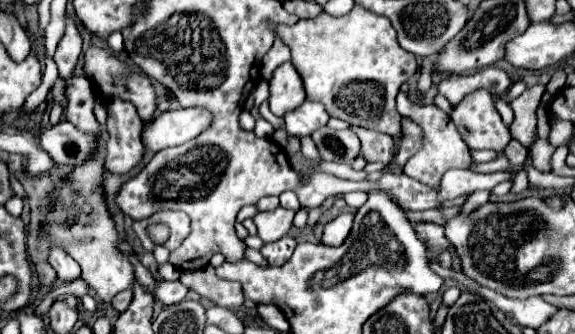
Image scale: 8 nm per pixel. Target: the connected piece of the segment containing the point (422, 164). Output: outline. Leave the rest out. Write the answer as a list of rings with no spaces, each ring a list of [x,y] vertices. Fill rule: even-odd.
[[[403,92],[397,94],[397,110],[401,116],[413,120],[421,130],[423,130],[423,146],[417,154],[413,154],[409,158],[409,162],[405,164],[403,172],[431,188],[439,188],[439,180],[443,178],[443,172],[451,170],[451,168],[461,168],[461,170],[471,170],[471,164],[473,164],[473,158],[471,158],[471,152],[469,148],[465,146],[465,142],[461,140],[455,124],[451,122],[451,118],[441,112],[439,108],[435,106],[415,106],[407,100],[407,96]]]

